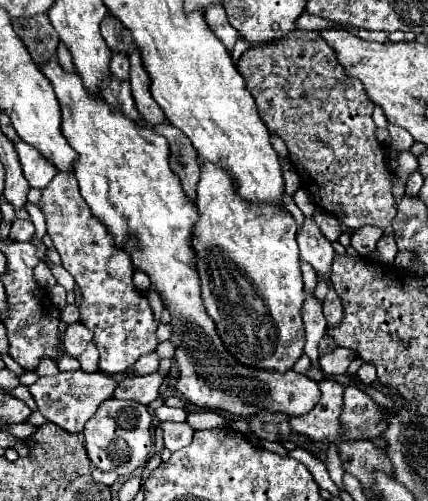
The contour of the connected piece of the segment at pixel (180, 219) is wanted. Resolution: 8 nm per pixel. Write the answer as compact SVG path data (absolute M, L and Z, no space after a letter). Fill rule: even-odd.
M54 59L54 63L50 63L50 67L40 67L40 69L42 69L42 73L46 75L46 79L54 85L56 97L58 97L58 101L60 101L60 109L62 109L62 125L60 125L60 129L62 129L62 135L64 135L64 139L70 143L70 147L78 153L78 159L76 159L76 163L74 163L74 175L76 175L76 179L78 179L78 183L80 183L80 195L84 197L84 201L88 203L88 207L92 209L92 213L108 227L110 235L114 237L114 243L118 243L116 247L128 251L130 257L132 257L134 267L136 267L136 269L142 269L142 271L150 277L152 285L154 285L154 287L158 289L158 293L162 295L162 301L164 301L164 305L166 305L166 309L168 309L168 313L170 313L170 325L174 327L174 331L172 331L172 341L176 343L176 363L178 363L178 367L180 367L180 377L178 377L178 385L176 385L178 393L184 395L184 399L188 399L188 401L190 401L192 405L196 405L198 409L212 409L212 411L220 409L220 411L228 411L228 413L232 413L232 415L242 415L242 417L254 415L254 413L258 413L258 411L262 411L262 409L268 409L268 411L274 411L274 413L276 413L276 411L282 411L282 413L288 413L288 415L304 415L304 413L310 413L310 411L314 409L314 405L320 401L320 389L318 389L318 383L316 383L316 381L308 379L306 375L294 373L294 371L276 373L276 371L260 371L260 369L244 367L244 365L240 365L240 363L226 351L226 347L224 347L222 341L218 339L218 333L216 333L216 329L214 329L214 321L208 317L208 313L206 313L204 305L202 305L202 297L200 297L200 279L198 279L198 271L196 271L196 253L194 253L192 243L190 243L194 223L198 221L198 209L196 209L196 205L194 205L192 201L186 199L186 195L184 195L184 191L182 191L182 187L180 187L178 177L172 173L172 169L170 169L170 165L168 165L168 153L170 153L170 151L168 151L166 139L164 139L162 135L154 133L152 127L148 127L148 125L138 125L138 123L134 123L130 117L126 117L122 111L118 111L116 107L106 105L104 99L102 99L100 95L90 95L90 93L84 89L82 77L80 77L78 73L68 73L68 71L64 71L64 69L60 67L58 59Z

